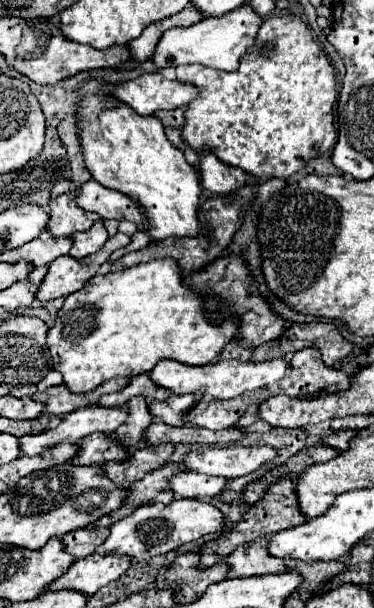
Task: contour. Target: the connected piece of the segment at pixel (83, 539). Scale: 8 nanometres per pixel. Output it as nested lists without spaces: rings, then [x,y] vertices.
[[[79,528],[79,530],[73,530],[69,534],[65,534],[61,538],[65,550],[73,556],[73,558],[85,558],[85,556],[91,556],[95,552],[95,548],[105,542],[105,538],[109,536],[109,530],[107,528]]]

